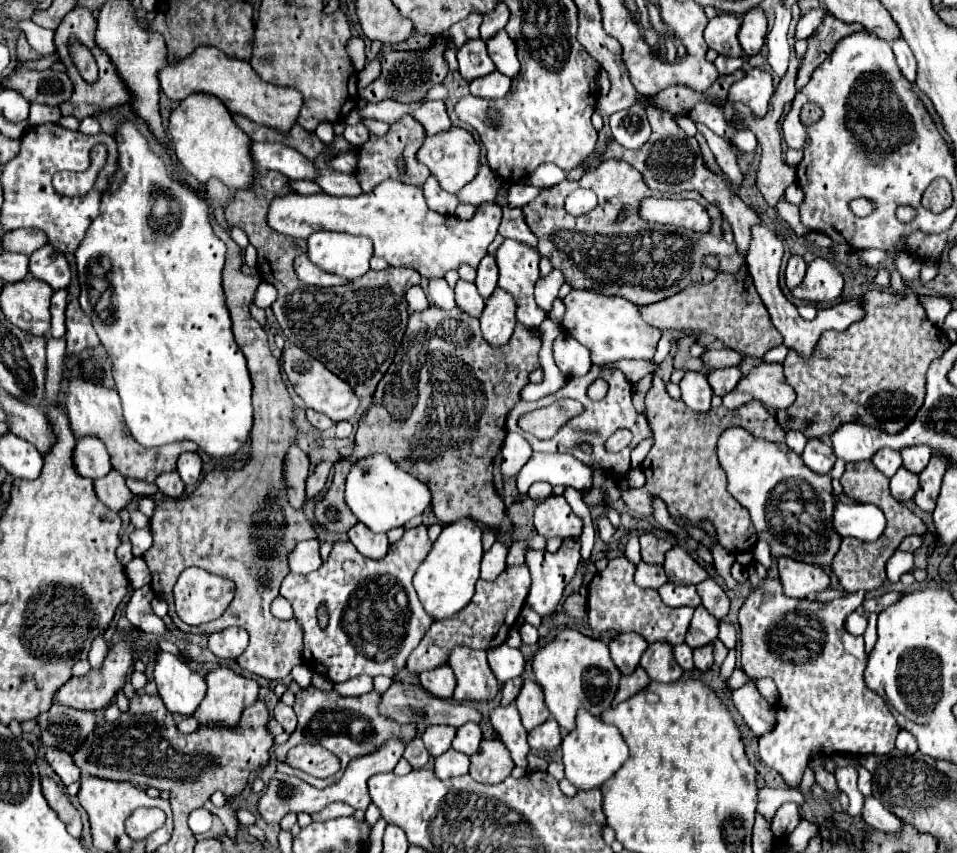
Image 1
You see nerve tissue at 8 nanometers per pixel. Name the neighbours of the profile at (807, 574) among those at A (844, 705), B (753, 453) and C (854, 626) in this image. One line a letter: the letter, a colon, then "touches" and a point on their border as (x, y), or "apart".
A: touches (791, 597)
B: touches (800, 561)
C: apart

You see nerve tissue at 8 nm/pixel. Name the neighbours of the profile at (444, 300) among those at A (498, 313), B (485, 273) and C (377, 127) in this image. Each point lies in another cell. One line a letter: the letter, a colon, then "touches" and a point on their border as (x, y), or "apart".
A: apart
B: apart
C: apart

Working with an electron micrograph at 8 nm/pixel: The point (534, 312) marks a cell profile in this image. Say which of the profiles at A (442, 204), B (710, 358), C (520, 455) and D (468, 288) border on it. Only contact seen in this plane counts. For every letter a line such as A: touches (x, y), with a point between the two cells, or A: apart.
A: apart
B: apart
C: apart
D: apart

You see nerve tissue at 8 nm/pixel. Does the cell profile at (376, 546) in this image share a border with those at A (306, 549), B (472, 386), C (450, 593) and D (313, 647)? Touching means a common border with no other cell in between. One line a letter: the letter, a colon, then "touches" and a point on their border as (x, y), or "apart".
A: apart
B: touches (351, 526)
C: apart
D: touches (365, 555)

